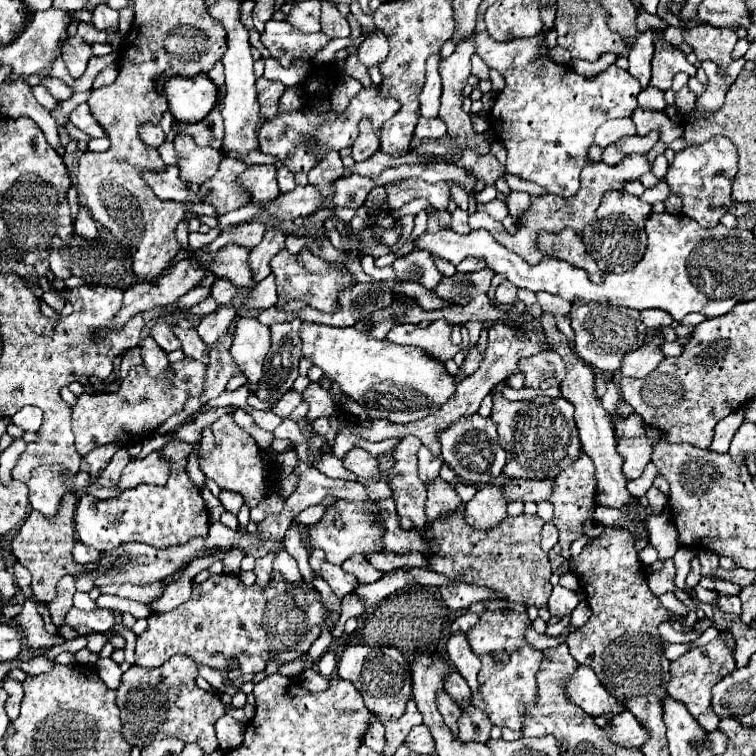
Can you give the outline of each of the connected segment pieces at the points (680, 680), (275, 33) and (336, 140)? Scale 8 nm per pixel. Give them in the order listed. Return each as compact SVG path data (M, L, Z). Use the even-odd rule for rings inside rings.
M720 633L716 639L712 639L708 645L704 647L694 647L688 653L684 653L680 659L672 661L670 673L672 679L668 683L668 695L672 699L678 699L680 703L686 705L686 709L692 713L692 717L706 729L706 731L714 731L718 729L718 717L712 709L712 685L716 685L724 675L728 675L730 671L734 671L734 657L730 647L726 645L724 633Z
M270 19L264 25L264 33L260 35L260 41L272 53L274 59L278 59L284 67L288 67L290 61L296 57L312 61L316 51L328 43L328 37L324 33L304 35L292 29L286 19L282 21Z
M312 77L304 81L304 91L310 95L310 105L292 113L278 113L276 119L264 121L258 133L260 141L260 151L278 157L292 173L308 173L316 159L320 159L328 149L344 149L352 147L356 137L358 137L358 123L362 117L368 117L374 131L380 131L380 127L398 111L400 103L396 99L384 99L378 95L378 91L372 89L362 89L350 103L350 107L344 113L334 113L328 103L328 93L330 93L330 83L324 77ZM320 111L328 111L326 115L318 115Z

